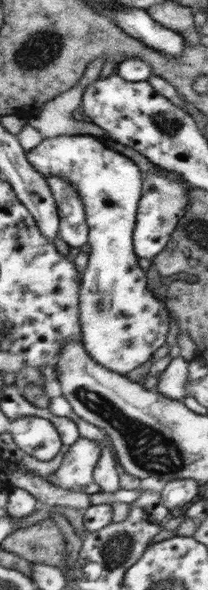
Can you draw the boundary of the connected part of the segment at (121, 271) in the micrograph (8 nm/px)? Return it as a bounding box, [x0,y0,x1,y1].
[25,135,170,375]

